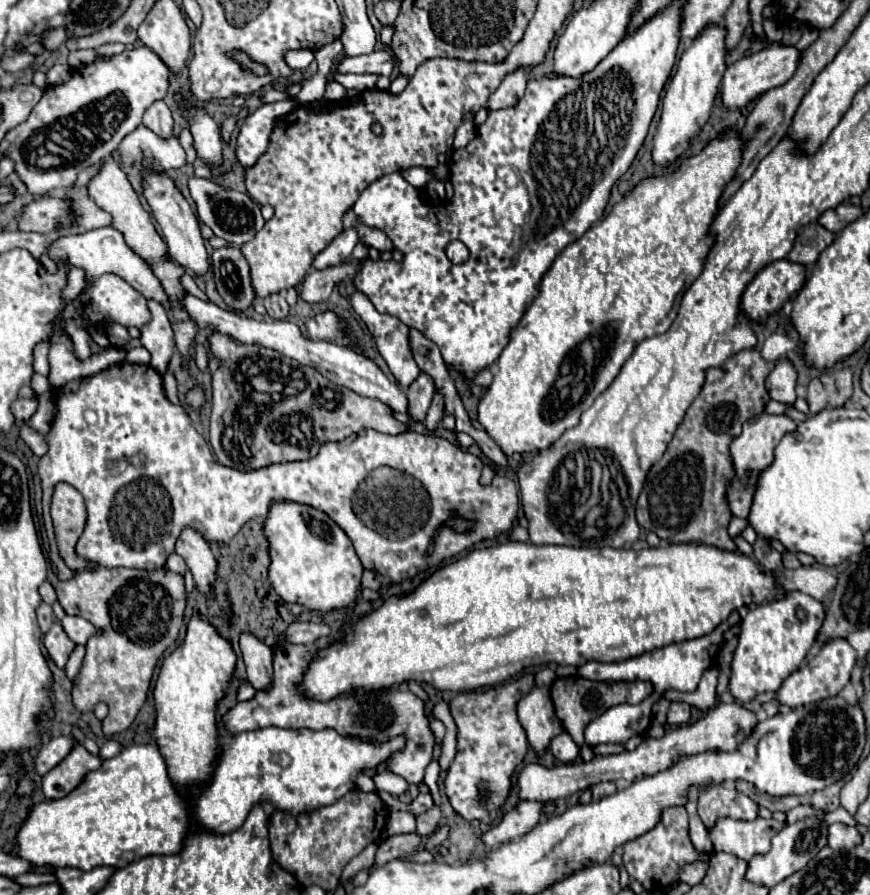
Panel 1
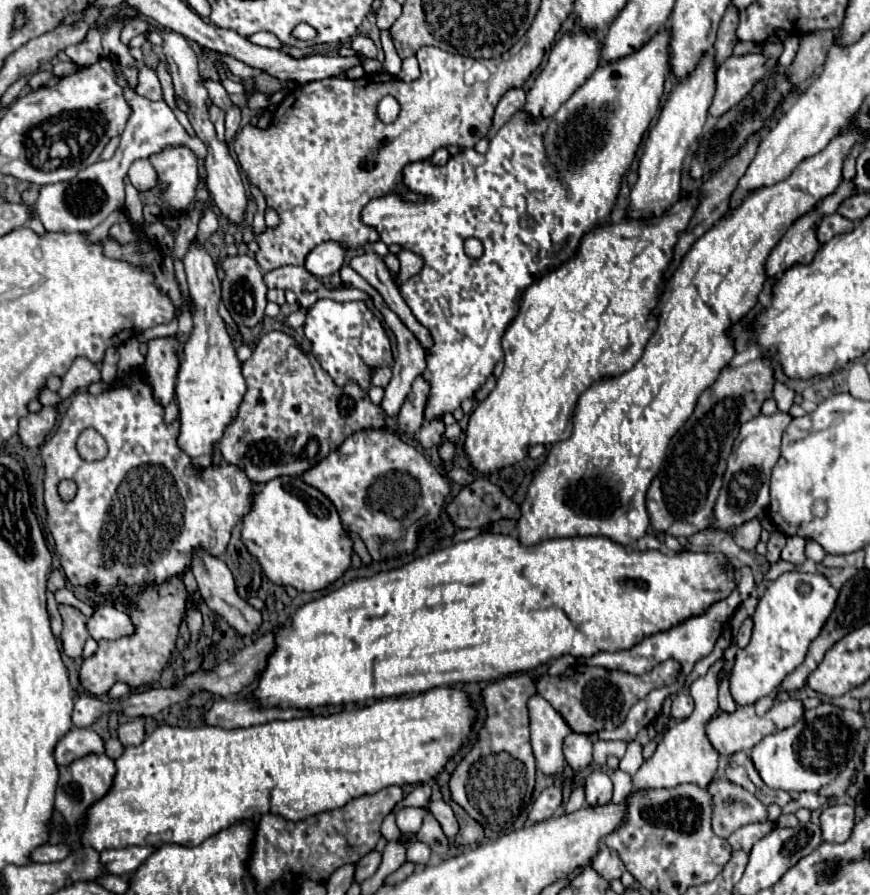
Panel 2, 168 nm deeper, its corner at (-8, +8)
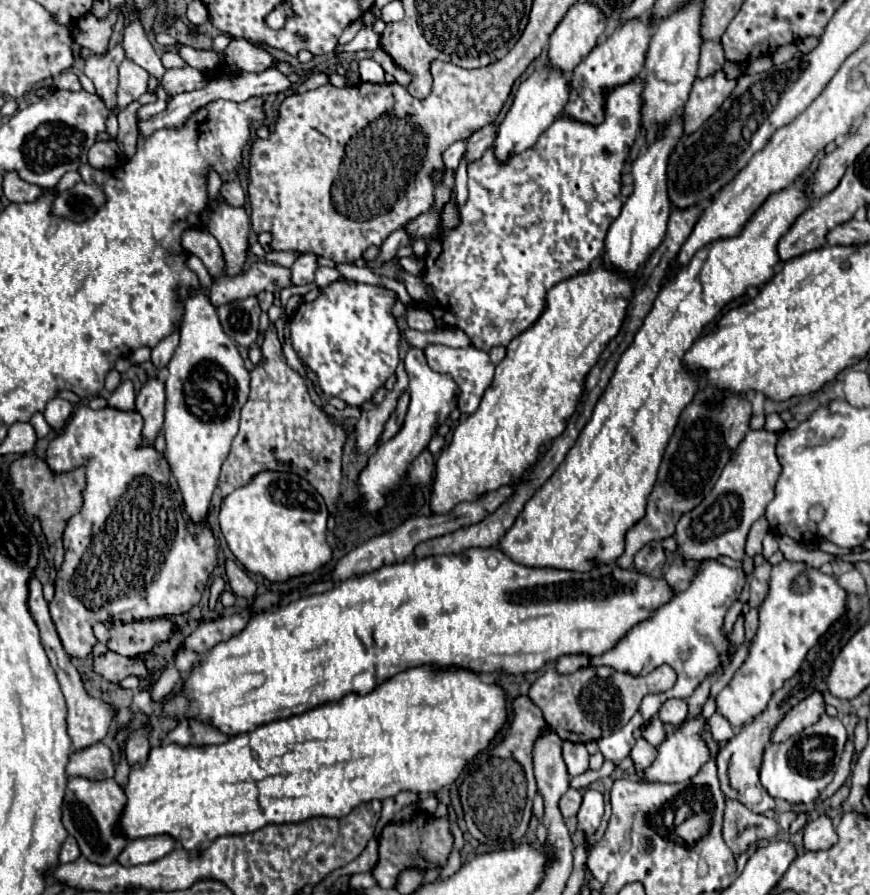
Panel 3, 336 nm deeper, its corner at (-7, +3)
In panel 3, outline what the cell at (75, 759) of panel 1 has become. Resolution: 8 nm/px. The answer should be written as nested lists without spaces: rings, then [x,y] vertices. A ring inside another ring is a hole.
[[[71,778],[67,784],[65,800],[63,800],[63,824],[71,836],[77,838],[81,854],[99,866],[107,866],[117,860],[123,848],[131,842],[127,836],[119,834],[119,820],[123,808],[127,804],[127,796],[115,780],[91,782],[87,778]]]

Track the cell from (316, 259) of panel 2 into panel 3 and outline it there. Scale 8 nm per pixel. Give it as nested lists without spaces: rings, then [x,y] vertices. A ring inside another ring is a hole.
[[[303,254],[291,266],[291,284],[307,284],[315,280],[317,260],[313,254]]]

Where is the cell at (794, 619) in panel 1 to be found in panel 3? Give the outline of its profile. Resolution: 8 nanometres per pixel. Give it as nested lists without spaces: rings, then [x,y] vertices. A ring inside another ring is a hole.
[[[783,560],[771,570],[771,584],[765,602],[759,608],[759,628],[751,642],[751,652],[731,682],[715,698],[717,714],[729,720],[733,728],[749,724],[767,708],[775,690],[789,680],[805,660],[807,652],[829,630],[829,626],[845,614],[847,592],[837,584],[835,576],[823,574],[805,562]]]

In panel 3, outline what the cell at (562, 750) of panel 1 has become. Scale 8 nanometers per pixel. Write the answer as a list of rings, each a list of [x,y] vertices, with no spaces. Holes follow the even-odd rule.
[[[565,742],[563,744],[563,760],[567,764],[567,770],[569,770],[571,778],[589,770],[589,752],[585,750],[583,744]]]

